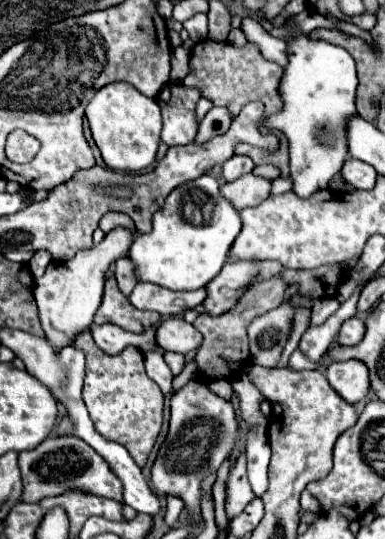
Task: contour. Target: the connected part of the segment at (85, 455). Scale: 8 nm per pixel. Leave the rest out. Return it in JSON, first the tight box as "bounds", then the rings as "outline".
{"bounds":[18,435,122,503],"outline":[[[52,435],[44,439],[40,447],[32,451],[22,451],[18,455],[18,461],[24,483],[24,503],[38,503],[44,497],[62,495],[74,489],[82,489],[98,497],[122,499],[120,481],[116,481],[116,475],[112,475],[104,459],[100,459],[100,455],[88,443],[74,435]]]}

